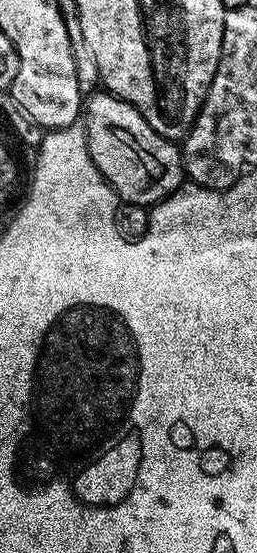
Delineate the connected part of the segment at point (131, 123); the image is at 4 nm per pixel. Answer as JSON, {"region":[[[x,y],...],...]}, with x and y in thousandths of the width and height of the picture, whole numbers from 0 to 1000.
{"region":[[[374,166],[335,179],[327,235],[350,286],[475,367],[584,374],[708,335],[720,309],[700,266],[580,231],[580,217],[455,172]]]}

